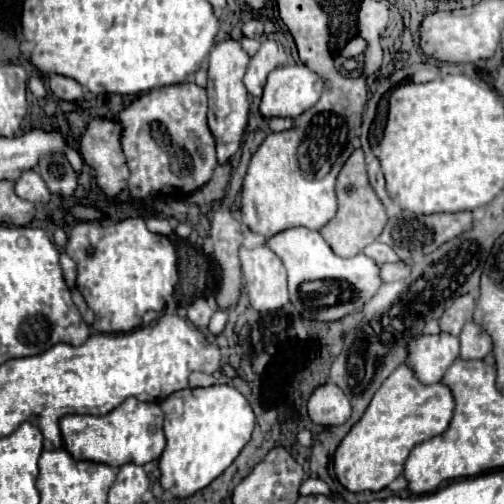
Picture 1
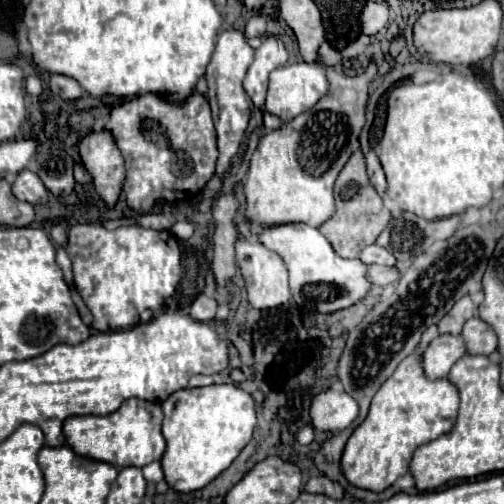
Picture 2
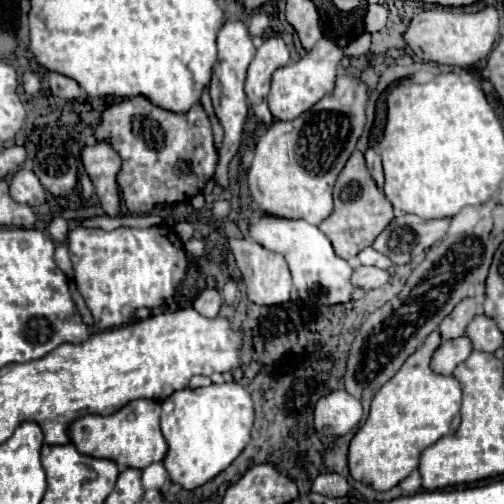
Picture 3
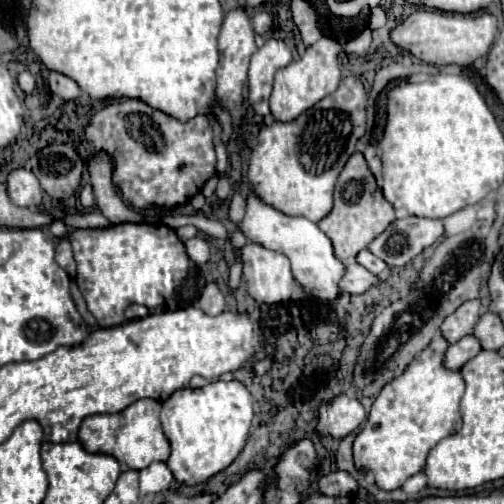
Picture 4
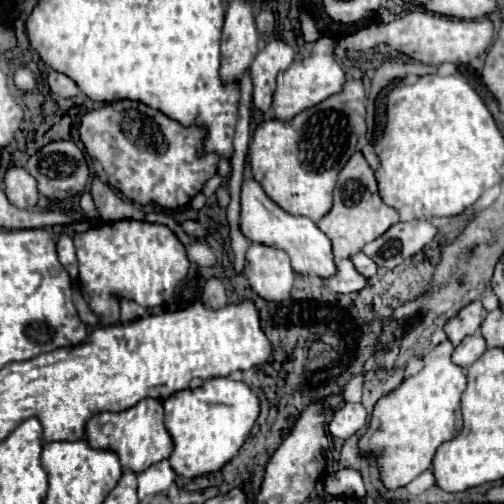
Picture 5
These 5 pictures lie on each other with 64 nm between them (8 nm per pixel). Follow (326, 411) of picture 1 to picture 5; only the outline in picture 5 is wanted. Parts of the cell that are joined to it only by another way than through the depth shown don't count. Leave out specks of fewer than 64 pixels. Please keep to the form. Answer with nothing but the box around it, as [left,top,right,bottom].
[328,402,368,440]

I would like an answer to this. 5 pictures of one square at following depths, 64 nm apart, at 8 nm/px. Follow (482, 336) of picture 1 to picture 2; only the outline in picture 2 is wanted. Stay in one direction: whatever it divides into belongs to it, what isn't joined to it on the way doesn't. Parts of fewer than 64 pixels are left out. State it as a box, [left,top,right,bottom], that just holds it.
[462,318,498,354]

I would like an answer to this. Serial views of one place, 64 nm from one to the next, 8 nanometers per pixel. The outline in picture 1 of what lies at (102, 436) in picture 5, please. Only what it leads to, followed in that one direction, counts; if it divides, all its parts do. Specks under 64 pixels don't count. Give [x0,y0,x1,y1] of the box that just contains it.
[60,398,166,468]

